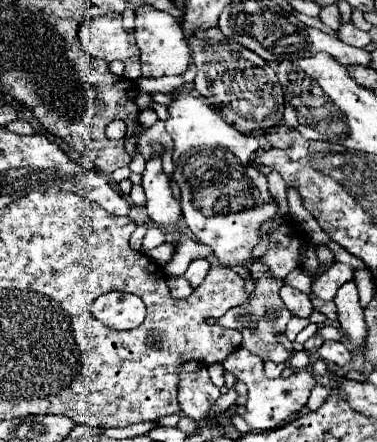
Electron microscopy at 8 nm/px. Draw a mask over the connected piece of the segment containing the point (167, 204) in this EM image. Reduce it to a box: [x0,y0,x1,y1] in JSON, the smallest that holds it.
[142,141,182,225]

